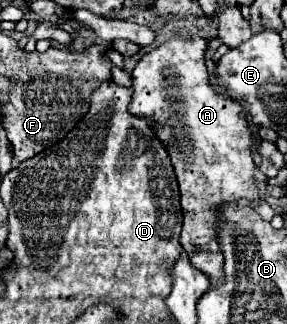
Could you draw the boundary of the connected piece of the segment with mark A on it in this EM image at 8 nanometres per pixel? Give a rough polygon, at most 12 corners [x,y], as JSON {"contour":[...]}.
{"contour":[[198,35],[132,73],[180,187],[180,243],[224,281],[214,209],[258,199],[244,109]]}

